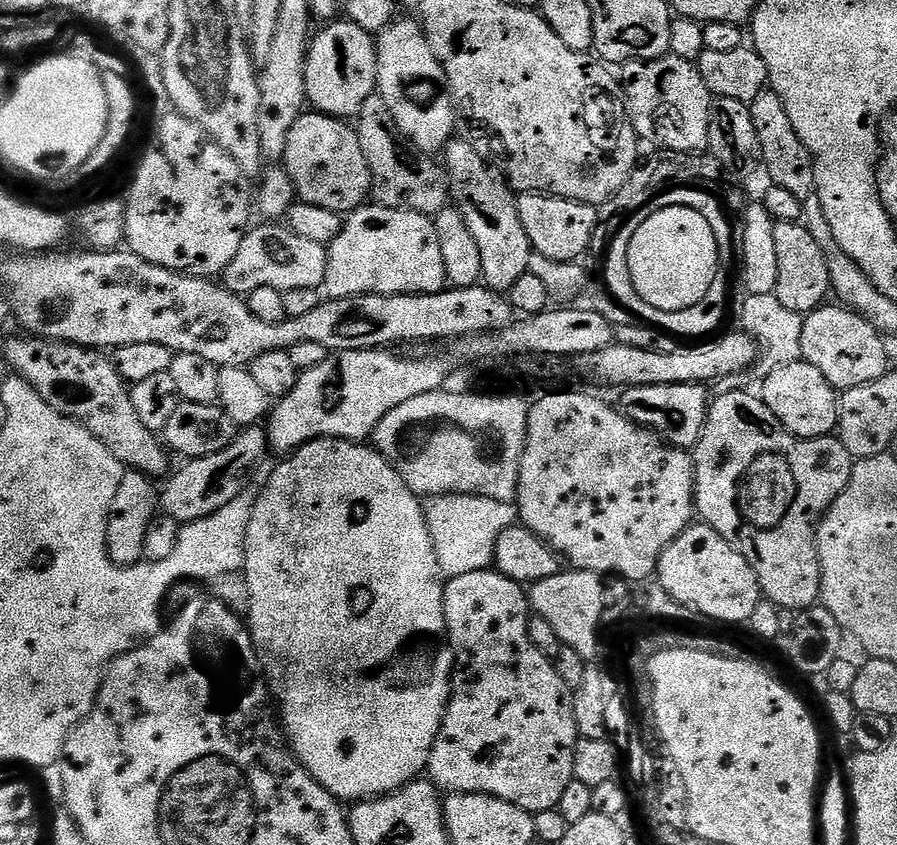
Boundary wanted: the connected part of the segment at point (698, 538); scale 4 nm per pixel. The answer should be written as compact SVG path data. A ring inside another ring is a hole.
M703 522L693 523L682 534L678 534L674 542L666 546L666 550L662 550L656 567L656 576L658 583L678 603L692 609L693 613L700 615L701 612L702 615L709 616L712 620L721 620L724 624L751 621L754 610L762 599L760 583L750 562L746 562L746 558L742 558L742 554L738 554L738 550L734 550L734 546L730 546L730 542L722 538L722 534L718 534L709 524Z

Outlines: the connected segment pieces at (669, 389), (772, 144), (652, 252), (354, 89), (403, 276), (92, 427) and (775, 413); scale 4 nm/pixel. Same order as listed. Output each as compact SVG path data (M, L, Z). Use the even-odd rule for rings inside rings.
M663 384L662 386L638 386L619 393L618 411L637 428L647 428L657 441L672 448L688 450L700 437L704 419L708 416L709 389L703 384Z
M765 90L754 98L750 105L754 118L754 130L758 130L760 143L759 159L762 168L768 171L768 176L773 185L782 190L790 190L794 198L805 200L811 192L816 190L816 167L812 161L810 150L798 138L798 130L790 123L790 114L786 114L786 106L782 106L782 98L771 90Z
M672 204L669 208L657 207L653 215L638 226L629 244L629 268L638 294L652 308L673 312L686 310L694 306L694 302L702 302L706 290L710 290L714 282L714 274L718 274L718 242L714 242L714 230L703 211L699 207L683 208L680 204Z
M347 18L333 19L321 28L324 29L311 37L304 63L304 95L307 103L325 116L359 117L366 98L377 91L378 58L373 33L362 30L362 26L353 24Z
M365 203L347 213L340 233L327 245L328 265L322 292L329 300L351 296L417 296L445 291L448 279L442 266L435 219L405 208Z
M28 334L19 335L6 341L2 352L2 358L15 375L34 386L48 406L90 430L122 466L147 476L163 472L166 466L163 445L159 437L139 421L129 385L125 384L103 351L33 338Z
M804 359L780 366L763 377L762 399L768 411L797 440L809 440L829 435L836 426L838 392L826 382L826 377Z

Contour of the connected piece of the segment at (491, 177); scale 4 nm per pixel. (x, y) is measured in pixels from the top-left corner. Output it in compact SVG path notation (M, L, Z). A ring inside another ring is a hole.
M453 138L442 149L442 167L448 177L451 203L458 210L478 246L482 280L492 291L507 294L514 282L528 272L532 243L522 226L516 205L518 196L507 180L484 159L470 140Z

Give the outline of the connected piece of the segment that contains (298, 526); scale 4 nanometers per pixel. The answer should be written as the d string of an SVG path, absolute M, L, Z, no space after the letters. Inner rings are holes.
M311 440L281 460L284 461L269 474L260 497L255 497L246 526L244 573L250 594L246 613L248 633L252 636L260 666L264 670L264 679L268 681L271 699L278 705L278 720L292 755L334 799L341 802L375 800L411 784L427 769L432 747L452 697L454 665L444 617L446 580L440 574L434 542L430 542L421 497L408 489L394 466L390 466L390 462L386 462L375 447L351 440Z

